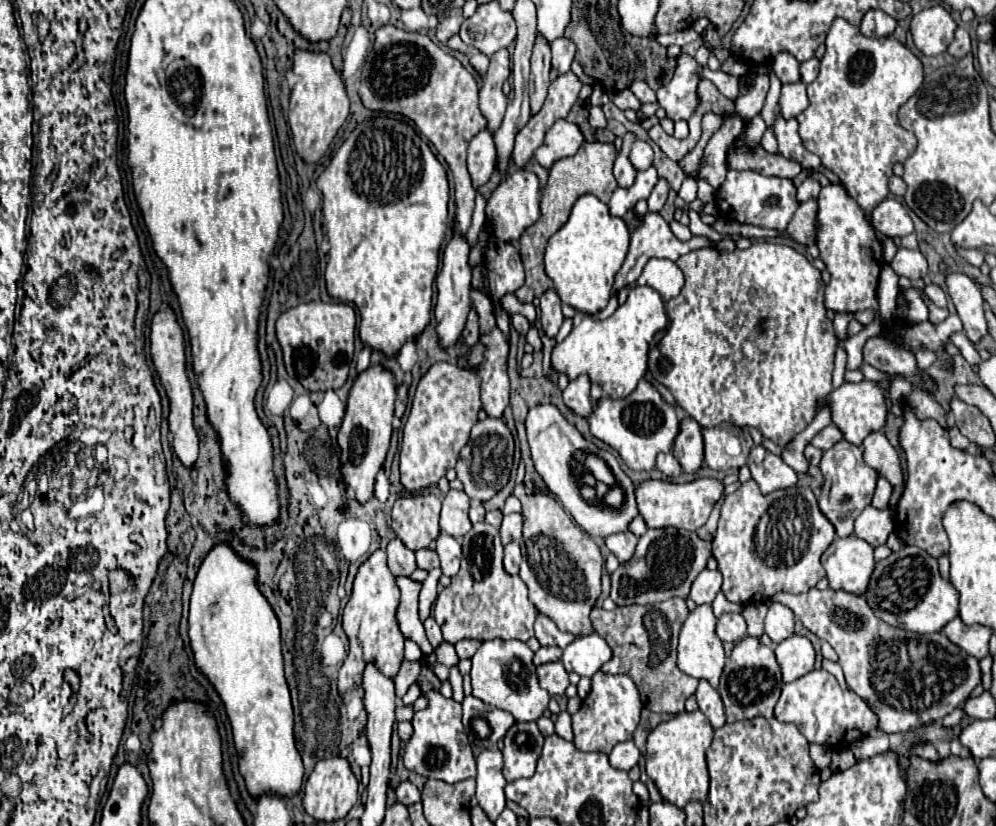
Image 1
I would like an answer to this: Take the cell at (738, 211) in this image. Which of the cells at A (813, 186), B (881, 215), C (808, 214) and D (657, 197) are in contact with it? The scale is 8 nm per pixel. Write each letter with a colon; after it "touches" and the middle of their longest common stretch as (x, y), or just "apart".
A: touches (796, 196)
B: apart
C: touches (792, 216)
D: apart

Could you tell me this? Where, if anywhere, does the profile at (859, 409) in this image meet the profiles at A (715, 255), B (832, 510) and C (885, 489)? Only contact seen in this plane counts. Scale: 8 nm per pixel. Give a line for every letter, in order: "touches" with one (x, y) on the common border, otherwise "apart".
A: touches (824, 397)
B: touches (852, 443)
C: apart

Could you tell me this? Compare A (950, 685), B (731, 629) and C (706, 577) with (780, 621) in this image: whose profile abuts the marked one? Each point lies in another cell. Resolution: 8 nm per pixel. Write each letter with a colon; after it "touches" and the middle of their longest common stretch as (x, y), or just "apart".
A: touches (787, 606)
B: apart
C: apart

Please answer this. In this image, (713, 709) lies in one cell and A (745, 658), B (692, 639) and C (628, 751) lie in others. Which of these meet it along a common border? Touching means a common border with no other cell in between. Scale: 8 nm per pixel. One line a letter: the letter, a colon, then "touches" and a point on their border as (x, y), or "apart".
A: touches (722, 703)
B: touches (708, 682)
C: apart

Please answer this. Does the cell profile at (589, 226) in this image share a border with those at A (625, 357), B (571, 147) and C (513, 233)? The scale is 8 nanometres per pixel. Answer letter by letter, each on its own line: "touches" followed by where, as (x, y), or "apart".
A: touches (584, 313)
B: apart
C: apart

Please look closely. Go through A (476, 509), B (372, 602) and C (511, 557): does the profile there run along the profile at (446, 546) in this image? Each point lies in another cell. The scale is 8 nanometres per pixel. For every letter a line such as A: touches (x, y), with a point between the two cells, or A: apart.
A: apart
B: apart
C: apart

